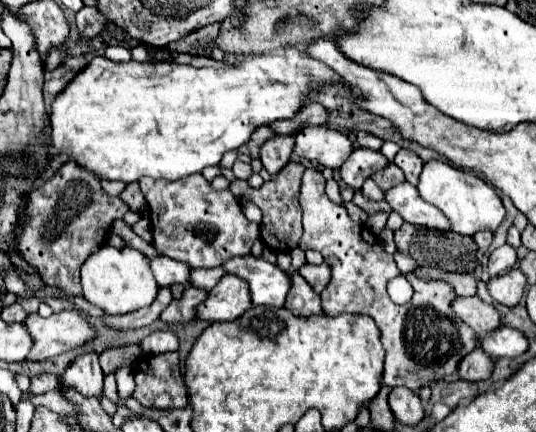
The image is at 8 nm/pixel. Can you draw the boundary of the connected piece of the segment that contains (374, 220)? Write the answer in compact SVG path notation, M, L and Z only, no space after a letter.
M377 212L371 214L366 222L366 227L370 229L375 235L378 235L386 225L389 214L385 212Z

